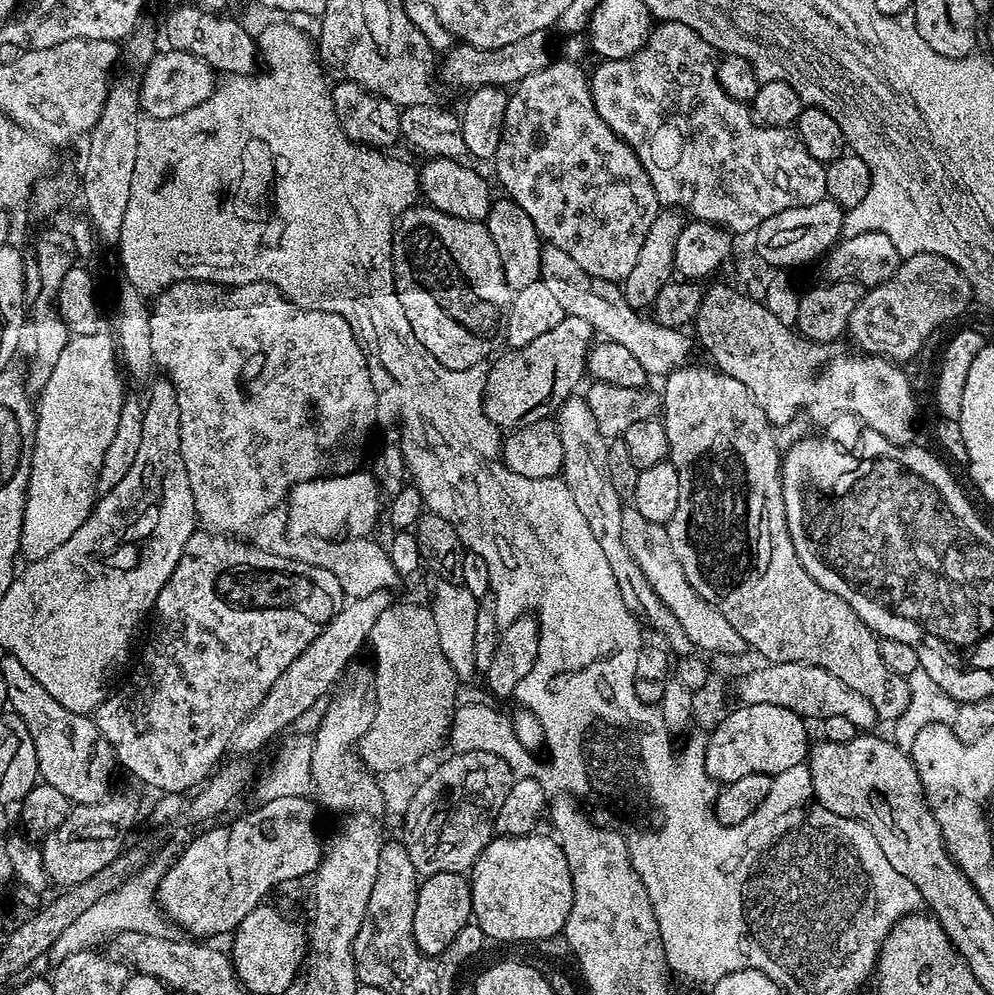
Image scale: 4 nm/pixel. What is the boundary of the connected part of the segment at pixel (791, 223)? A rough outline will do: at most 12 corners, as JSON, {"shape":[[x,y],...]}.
{"shape":[[827,198],[782,210],[756,228],[776,270],[819,261],[844,236]]}

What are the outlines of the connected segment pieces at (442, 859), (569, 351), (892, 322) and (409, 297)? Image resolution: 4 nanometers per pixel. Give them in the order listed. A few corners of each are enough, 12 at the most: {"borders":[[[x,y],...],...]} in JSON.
{"borders":[[[496,753],[449,755],[404,808],[421,877],[467,873],[514,775]],[[564,315],[491,361],[486,418],[549,419],[585,379],[594,331]],[[938,254],[910,256],[861,295],[847,335],[905,362],[962,315],[970,282]],[[406,209],[392,233],[414,338],[466,370],[514,290],[485,221]]]}

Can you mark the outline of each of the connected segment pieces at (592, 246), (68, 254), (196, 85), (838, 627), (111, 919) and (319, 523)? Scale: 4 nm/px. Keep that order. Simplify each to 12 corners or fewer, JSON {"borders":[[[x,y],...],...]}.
{"borders":[[[553,59],[511,89],[494,165],[541,241],[634,270],[662,210]],[[67,231],[44,232],[34,255],[42,274],[30,316],[32,365],[26,384],[43,392],[70,333],[56,310],[66,270],[74,267]],[[157,51],[140,82],[145,117],[174,118],[216,91],[212,65]],[[719,368],[662,380],[686,582],[881,721],[912,696],[790,538],[774,425]],[[153,858],[94,902],[48,951],[55,965],[100,936],[165,935],[156,903],[165,861]],[[371,471],[292,487],[288,534],[371,537],[382,489]]]}

